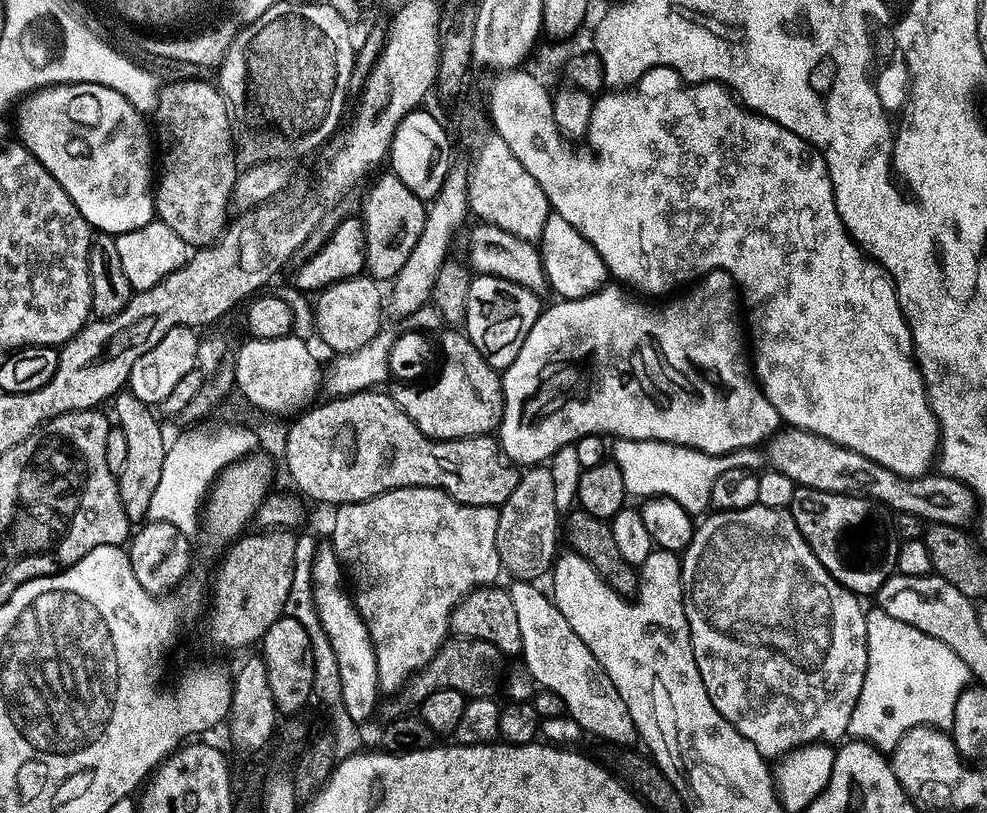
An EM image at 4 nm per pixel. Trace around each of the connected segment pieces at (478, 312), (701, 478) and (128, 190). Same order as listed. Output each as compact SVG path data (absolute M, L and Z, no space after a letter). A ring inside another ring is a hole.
M477 275L470 286L466 335L484 362L494 369L506 370L516 361L530 330L540 321L540 300L524 287L523 283L483 275Z
M620 440L617 445L614 463L622 470L622 478L626 478L626 490L629 497L672 499L691 514L709 511L709 492L712 489L714 476L713 473L704 472L704 463L706 463L704 453L677 448L675 444L659 444L657 440Z
M58 84L55 88L41 88L21 99L19 108L19 143L34 154L50 174L54 174L62 190L70 194L74 206L78 206L86 222L97 233L118 237L142 230L157 219L154 172L152 176L154 140L150 135L150 124L133 104L118 94L118 90L97 84Z

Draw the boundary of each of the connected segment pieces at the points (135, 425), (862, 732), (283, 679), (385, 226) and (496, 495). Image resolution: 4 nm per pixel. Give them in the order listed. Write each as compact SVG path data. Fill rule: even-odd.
M125 390L116 397L116 420L119 431L126 434L126 470L118 477L124 515L132 522L144 522L149 519L148 511L158 486L161 485L162 470L166 463L169 441L164 441L164 432L156 421L156 416L149 405L143 404L130 390Z
M873 610L867 613L868 618L868 669L866 670L866 682L862 686L862 698L858 702L858 706L854 710L854 718L850 718L850 730L848 736L855 738L860 742L867 742L874 748L881 750L895 749L896 743L910 730L915 728L938 728L941 730L951 729L954 722L954 714L958 702L962 698L962 694L970 688L970 673L966 662L962 662L962 658L958 658L958 654L954 654L954 650L950 650L950 646L946 646L942 642L938 642L934 638L930 638L926 634L922 634L922 630L914 630L914 626L906 626L906 622L898 622L894 618L890 618L886 613Z
M285 616L274 624L264 635L260 644L262 657L267 664L266 679L273 691L277 713L284 718L302 714L310 698L315 695L316 669L314 646L307 628L296 618Z
M387 175L377 182L364 204L364 233L366 234L367 275L377 282L393 282L401 274L418 246L422 232L426 228L428 208L425 201L419 200L397 176Z
M387 391L359 392L343 396L341 400L329 399L327 403L313 412L305 411L305 416L289 430L288 441L284 444L284 460L296 483L295 491L309 501L343 506L373 500L403 488L436 488L453 496L460 504L499 510L520 484L521 473L513 467L492 436L473 436L471 440L432 440L422 434Z

